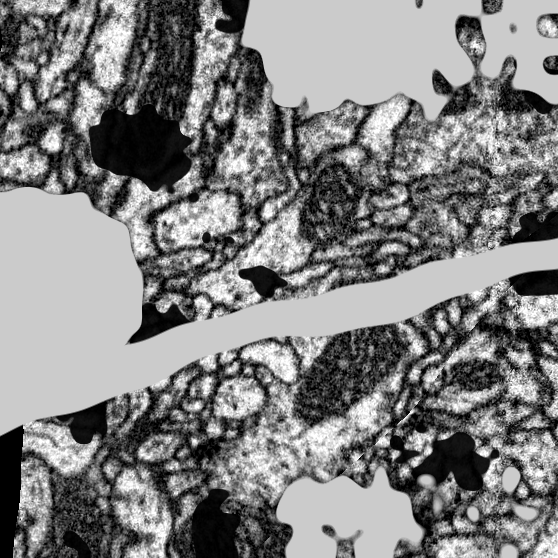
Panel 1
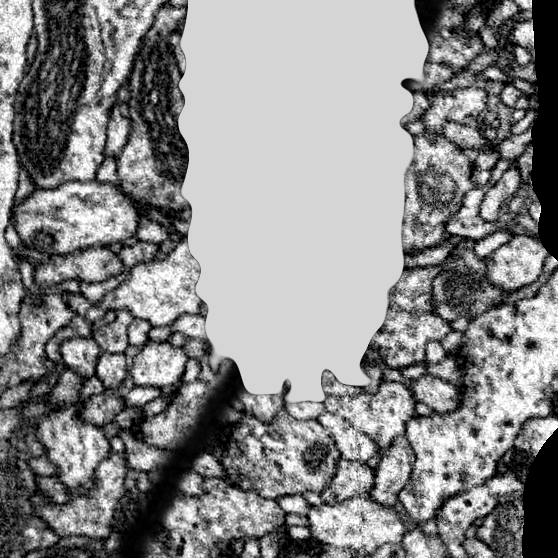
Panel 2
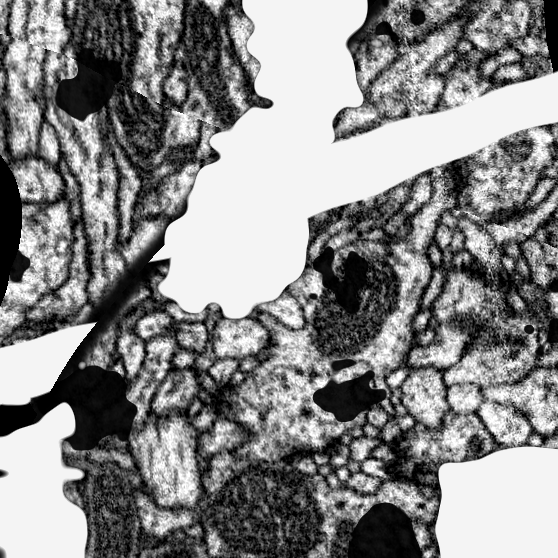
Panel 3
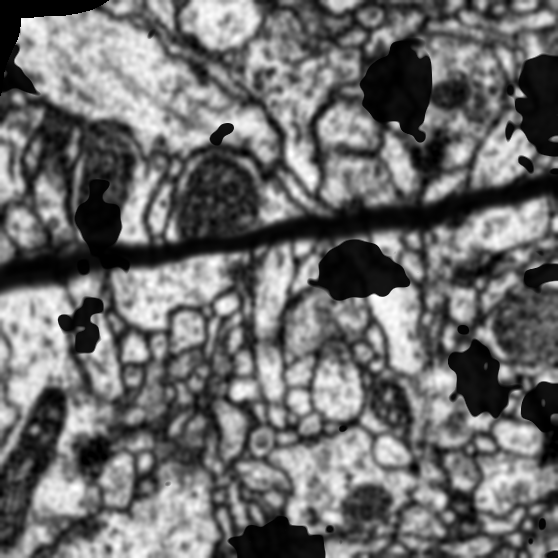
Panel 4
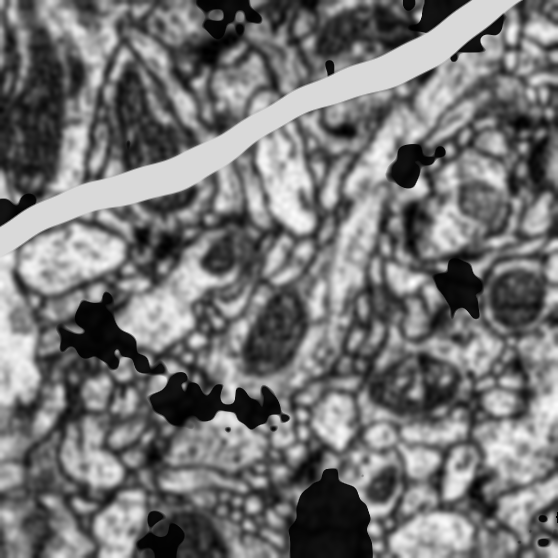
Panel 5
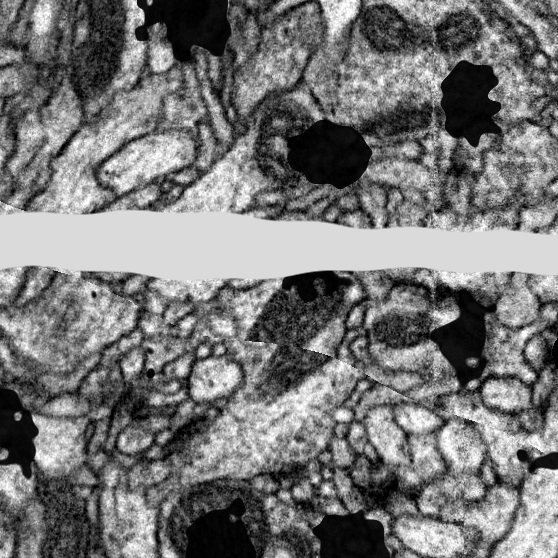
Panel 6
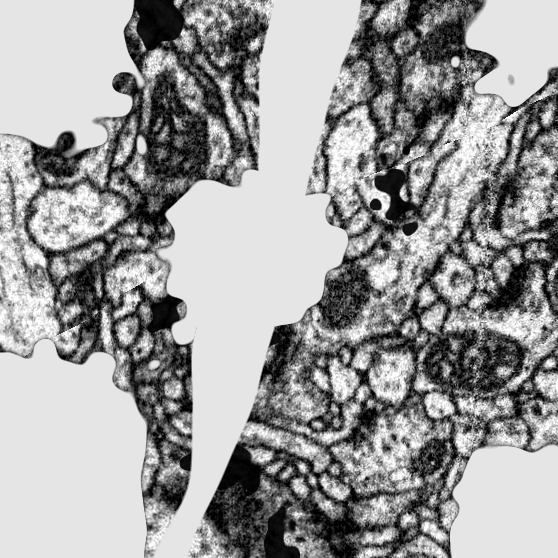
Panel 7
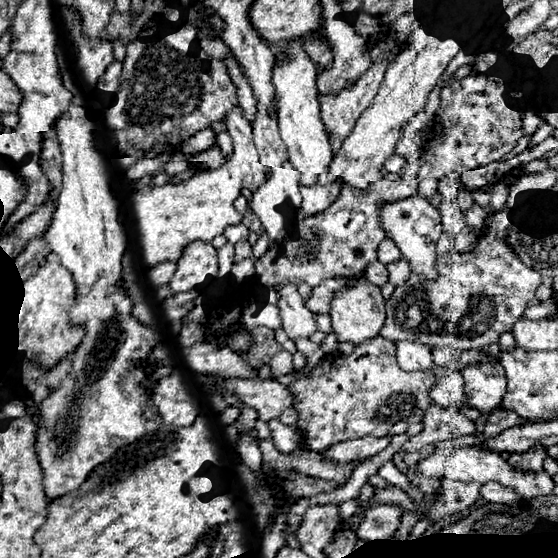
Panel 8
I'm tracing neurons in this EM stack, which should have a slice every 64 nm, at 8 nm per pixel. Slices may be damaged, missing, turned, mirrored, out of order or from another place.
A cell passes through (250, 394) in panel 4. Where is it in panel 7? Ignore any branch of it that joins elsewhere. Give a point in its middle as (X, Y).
(320, 378)

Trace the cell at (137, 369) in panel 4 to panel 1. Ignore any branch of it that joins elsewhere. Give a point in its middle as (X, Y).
(204, 388)

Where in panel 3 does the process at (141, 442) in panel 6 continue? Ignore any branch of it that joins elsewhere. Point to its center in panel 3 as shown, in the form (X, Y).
(175, 394)

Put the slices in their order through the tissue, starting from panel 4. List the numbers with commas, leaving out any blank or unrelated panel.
4, 8, 7, 5, 2, 3, 1, 6

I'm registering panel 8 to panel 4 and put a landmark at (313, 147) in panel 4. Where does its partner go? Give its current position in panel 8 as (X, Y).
(255, 30)

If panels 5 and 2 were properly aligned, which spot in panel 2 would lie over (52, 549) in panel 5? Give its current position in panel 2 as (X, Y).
(25, 507)

